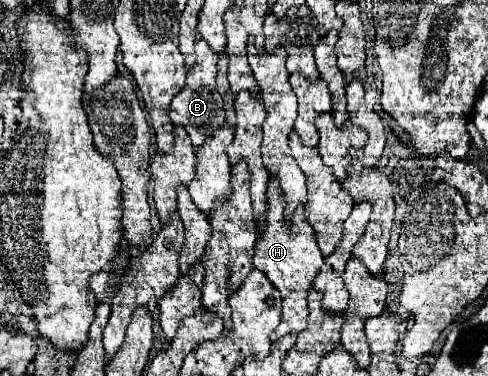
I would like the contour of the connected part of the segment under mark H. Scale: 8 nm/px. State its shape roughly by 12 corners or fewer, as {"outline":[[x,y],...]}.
{"outline":[[270,177],[252,261],[282,295],[272,341],[306,329],[324,263],[304,207]]}

